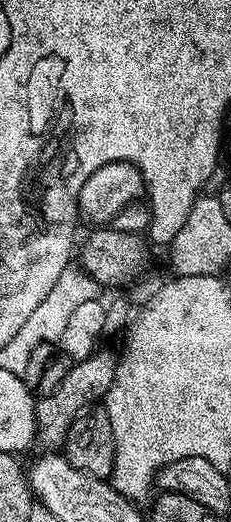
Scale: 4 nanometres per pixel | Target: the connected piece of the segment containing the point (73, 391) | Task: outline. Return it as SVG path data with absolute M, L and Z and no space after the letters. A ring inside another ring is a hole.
M103 347L96 348L90 358L85 361L76 361L71 370L61 379L61 383L53 392L38 398L35 402L35 436L38 444L47 451L55 451L67 440L67 432L77 419L77 415L84 409L92 408L102 402L107 392L117 381L117 357Z

